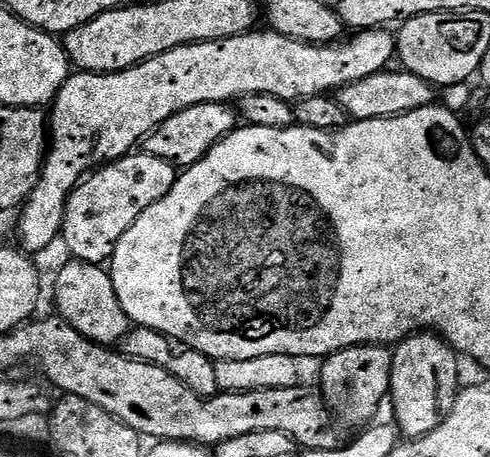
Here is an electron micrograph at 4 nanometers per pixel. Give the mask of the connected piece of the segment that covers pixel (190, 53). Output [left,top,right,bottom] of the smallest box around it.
[18,28,396,254]

